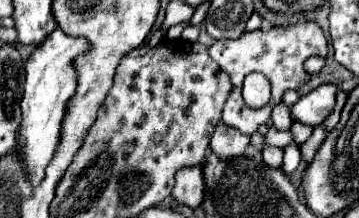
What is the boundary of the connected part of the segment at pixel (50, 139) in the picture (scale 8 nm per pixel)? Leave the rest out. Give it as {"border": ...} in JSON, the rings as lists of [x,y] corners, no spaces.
{"border":[[[56,28],[28,58],[26,62],[26,86],[22,98],[22,124],[16,138],[16,144],[22,148],[22,162],[28,172],[32,186],[44,178],[44,170],[56,152],[60,140],[60,122],[64,118],[64,110],[76,90],[76,78],[72,68],[72,56],[88,50],[88,42],[84,38],[74,38]]]}

